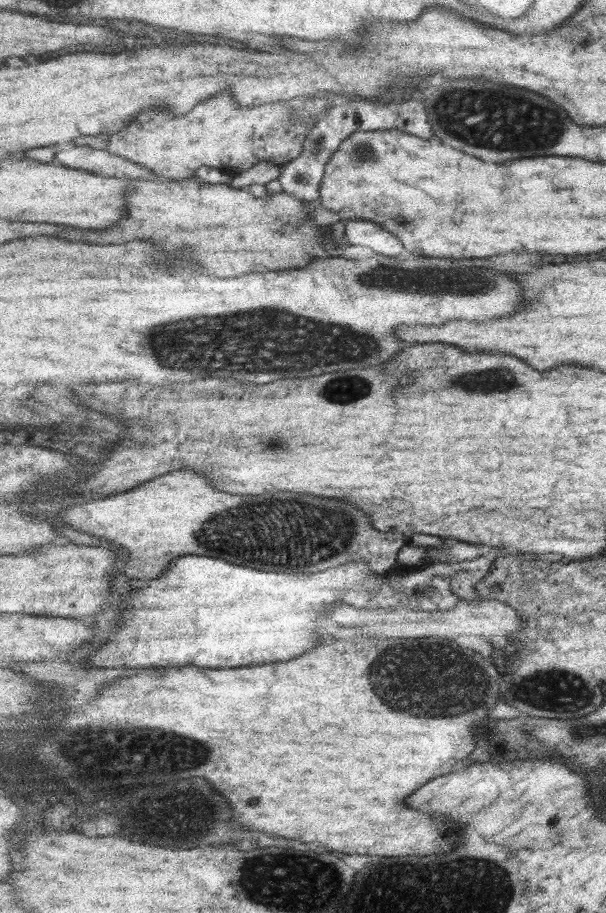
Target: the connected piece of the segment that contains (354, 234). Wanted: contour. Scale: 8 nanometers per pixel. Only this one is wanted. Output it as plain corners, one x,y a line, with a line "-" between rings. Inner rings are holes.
347,220
345,237
353,246
368,246
376,255
396,257
405,250
403,244
379,224
365,220

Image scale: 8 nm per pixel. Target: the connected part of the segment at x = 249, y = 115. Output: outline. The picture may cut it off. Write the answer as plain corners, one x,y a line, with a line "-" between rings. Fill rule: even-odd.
225,89
216,96
219,98
211,98
183,116
171,115
168,108
167,110
147,110
147,114
141,114
139,118
134,118
129,127
125,127
119,132
97,136
83,135
73,140
71,144
108,150
131,162
150,168
159,176
182,181
195,177
202,166
218,168
232,176
249,170
253,164
261,161
271,161
279,166
284,166
287,161
297,158
303,152
304,142
313,128
317,128
319,118
316,116
312,116
308,122
294,118
292,113
294,108
291,106
291,102
295,101
279,101
279,106
273,106
272,102
265,106
259,105
259,108
241,108
235,102
229,102
229,96
232,96
230,89

